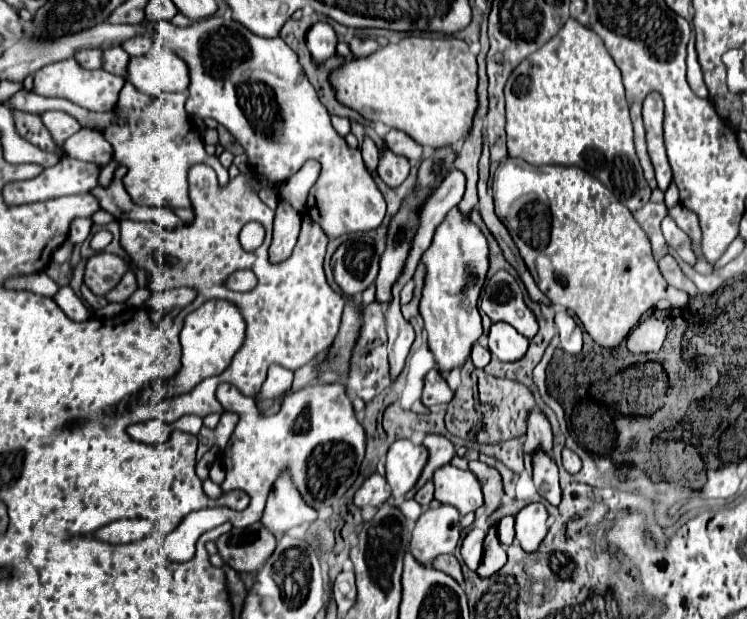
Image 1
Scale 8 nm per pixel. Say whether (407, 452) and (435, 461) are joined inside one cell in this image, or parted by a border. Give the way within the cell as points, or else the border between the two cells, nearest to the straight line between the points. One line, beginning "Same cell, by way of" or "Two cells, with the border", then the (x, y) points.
Two cells, with the border (406, 499), (405, 496), (412, 489), (414, 489), (417, 481), (420, 479), (424, 467), (428, 464), (429, 451), (428, 448), (425, 448), (424, 445)

